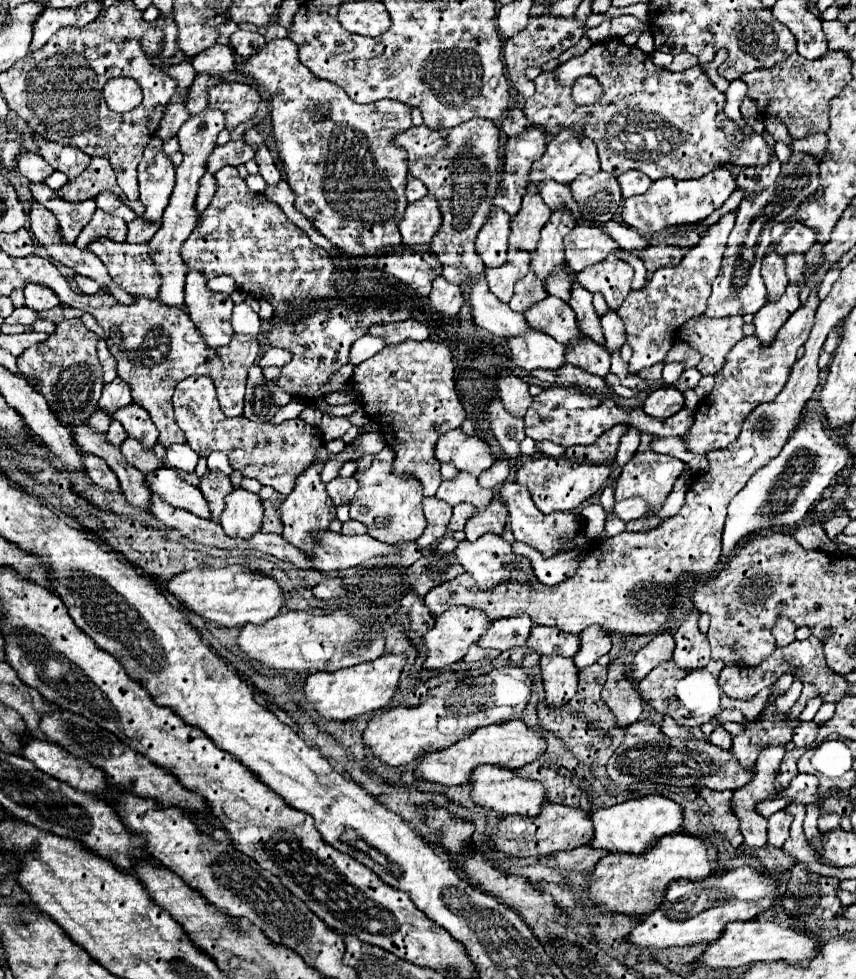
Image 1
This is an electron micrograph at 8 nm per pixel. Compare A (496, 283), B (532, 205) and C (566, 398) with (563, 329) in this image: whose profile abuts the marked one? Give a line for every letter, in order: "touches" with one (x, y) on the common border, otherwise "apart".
A: apart
B: apart
C: apart

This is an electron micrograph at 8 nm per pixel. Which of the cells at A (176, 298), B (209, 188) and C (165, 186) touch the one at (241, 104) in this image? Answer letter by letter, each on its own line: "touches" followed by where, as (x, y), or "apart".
A: touches (221, 111)
B: apart
C: apart

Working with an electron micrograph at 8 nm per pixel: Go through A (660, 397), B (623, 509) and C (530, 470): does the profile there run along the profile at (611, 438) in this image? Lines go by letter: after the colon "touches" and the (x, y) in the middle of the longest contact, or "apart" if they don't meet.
A: apart
B: apart
C: touches (583, 462)

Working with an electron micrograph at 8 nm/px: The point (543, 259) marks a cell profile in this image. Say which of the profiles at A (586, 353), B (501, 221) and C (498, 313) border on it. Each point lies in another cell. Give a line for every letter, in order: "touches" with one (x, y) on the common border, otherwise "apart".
A: apart
B: apart
C: apart

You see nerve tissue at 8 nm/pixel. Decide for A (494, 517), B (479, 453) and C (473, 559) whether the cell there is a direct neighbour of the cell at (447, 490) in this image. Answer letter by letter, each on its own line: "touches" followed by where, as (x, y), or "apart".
A: touches (487, 504)
B: touches (469, 474)
C: apart

